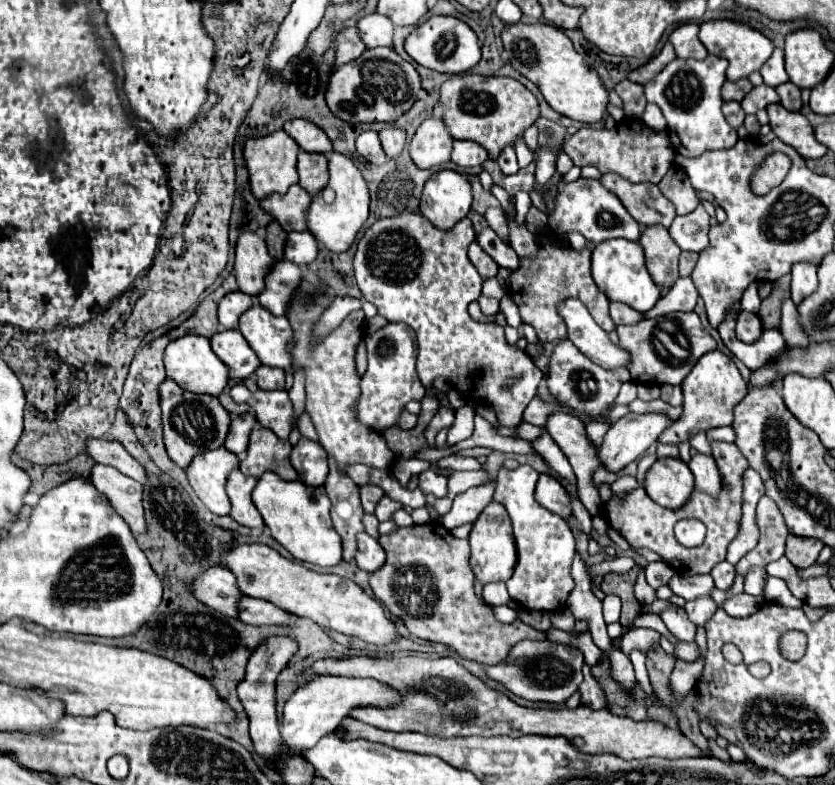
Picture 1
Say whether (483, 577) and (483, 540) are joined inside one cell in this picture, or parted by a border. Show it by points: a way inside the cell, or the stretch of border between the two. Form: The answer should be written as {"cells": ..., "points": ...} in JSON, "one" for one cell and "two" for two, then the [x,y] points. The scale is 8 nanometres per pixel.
{"cells":"one","points":[[491,567]]}

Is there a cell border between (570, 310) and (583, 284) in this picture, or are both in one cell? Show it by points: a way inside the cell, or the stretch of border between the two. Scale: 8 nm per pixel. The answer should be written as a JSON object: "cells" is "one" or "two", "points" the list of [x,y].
{"cells":"two","points":[[567,338],[567,327],[565,326],[564,319],[558,313],[558,307],[564,301],[571,298],[581,301],[594,318],[594,321],[604,331]]}

